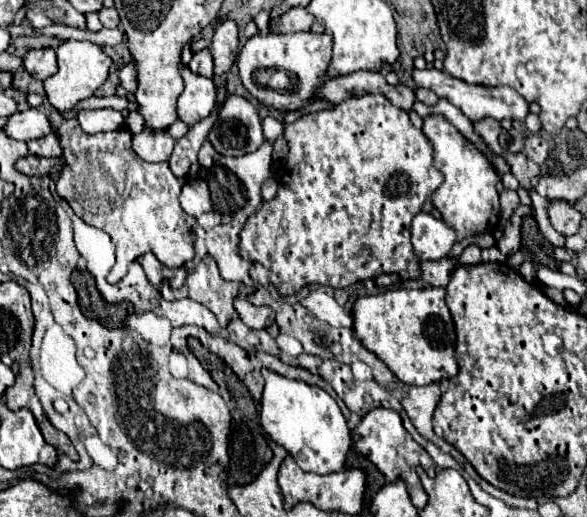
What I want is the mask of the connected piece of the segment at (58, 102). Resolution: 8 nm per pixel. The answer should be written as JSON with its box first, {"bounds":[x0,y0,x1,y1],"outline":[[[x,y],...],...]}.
{"bounds":[44,40,112,112],"outline":[[[76,40],[60,44],[56,50],[56,56],[58,56],[58,72],[44,80],[44,90],[46,90],[48,102],[56,110],[64,112],[64,110],[70,110],[78,100],[92,96],[94,90],[106,82],[112,60],[102,52],[100,46],[92,42],[76,42]]]}

